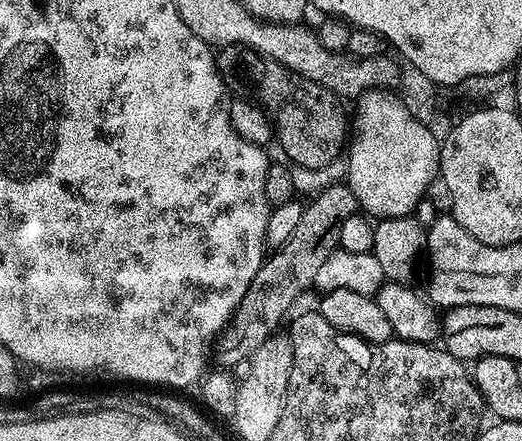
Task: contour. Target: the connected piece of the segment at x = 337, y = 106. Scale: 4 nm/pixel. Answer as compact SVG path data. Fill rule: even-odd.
M227 46L224 52L217 55L216 61L227 83L239 82L242 86L258 86L257 105L265 110L267 118L270 119L273 137L284 146L293 165L310 169L321 168L343 153L348 142L348 114L346 118L345 112L342 111L343 103L332 92L328 92L328 88L300 76L272 58L266 58L249 46Z

